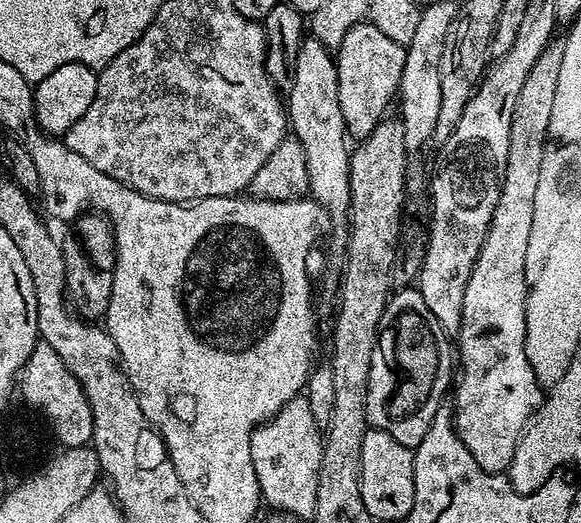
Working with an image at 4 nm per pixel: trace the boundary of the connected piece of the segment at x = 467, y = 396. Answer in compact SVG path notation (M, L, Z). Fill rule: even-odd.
M552 41L549 43L544 49L544 53L540 53L540 57L536 57L536 65L532 65L532 73L528 73L528 78L524 80L524 86L520 89L520 97L516 97L516 113L512 113L512 137L508 139L508 169L504 173L504 181L502 182L502 188L500 189L500 201L496 201L496 213L492 213L492 221L488 225L488 237L484 237L484 245L480 249L480 257L476 257L476 265L472 265L472 277L468 277L468 289L464 289L464 309L462 310L462 328L458 331L456 336L456 359L460 364L460 371L462 367L462 380L457 380L456 390L453 392L454 400L452 400L452 406L454 408L454 427L458 430L458 436L460 437L460 441L464 441L464 445L468 449L468 453L472 453L472 457L476 457L476 465L480 465L480 469L482 471L492 471L495 473L502 473L507 470L510 466L510 462L512 461L510 455L511 451L514 451L515 448L515 439L518 438L518 428L522 426L522 421L526 417L526 412L530 409L530 407L534 406L534 403L538 401L538 393L537 387L534 387L533 376L530 374L532 369L532 365L528 361L528 357L526 356L526 350L524 349L524 337L526 336L528 330L528 324L526 321L526 297L528 292L528 286L526 284L525 279L525 257L527 256L527 246L528 246L528 236L532 234L532 213L534 212L534 202L536 201L536 188L538 186L538 182L540 182L540 161L543 160L543 152L544 152L544 142L543 142L543 132L546 130L546 123L550 120L550 109L552 105L555 104L555 96L556 96L556 85L560 85L560 61L564 61L564 46L561 42Z

